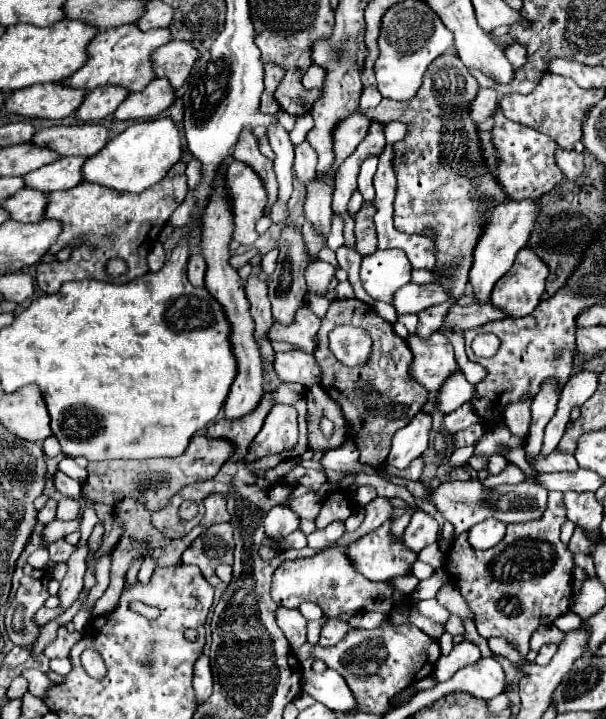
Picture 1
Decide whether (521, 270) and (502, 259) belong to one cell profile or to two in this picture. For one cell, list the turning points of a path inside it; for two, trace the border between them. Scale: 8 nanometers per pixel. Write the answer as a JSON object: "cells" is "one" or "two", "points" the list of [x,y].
{"cells":"two","points":[[490,303],[495,284],[511,269],[519,250],[526,247]]}

